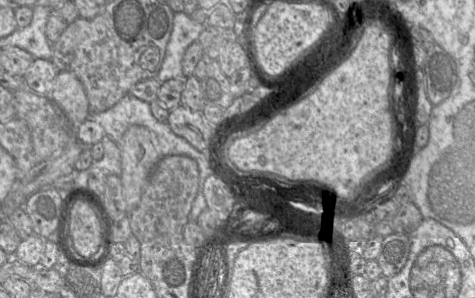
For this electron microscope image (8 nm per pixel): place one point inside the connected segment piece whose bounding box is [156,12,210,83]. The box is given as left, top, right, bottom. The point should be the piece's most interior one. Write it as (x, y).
(186, 31)

